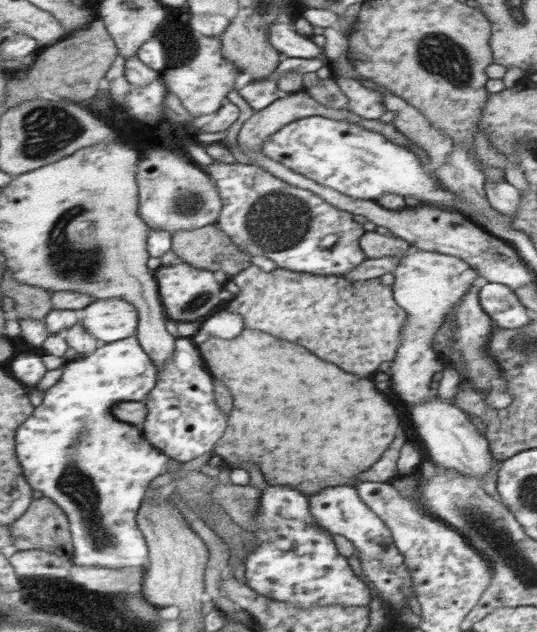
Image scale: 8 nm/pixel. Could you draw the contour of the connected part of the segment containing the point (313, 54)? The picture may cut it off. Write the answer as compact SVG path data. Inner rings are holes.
M288 20L276 21L267 27L270 45L285 58L318 59L323 49L312 42L311 37L298 35Z

